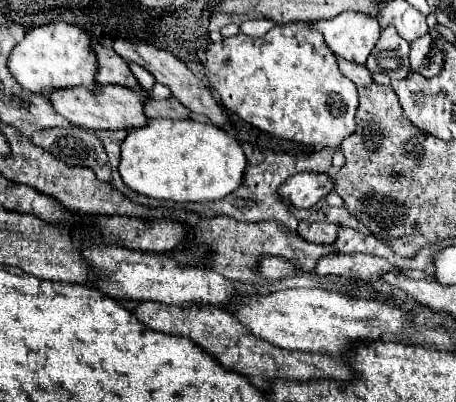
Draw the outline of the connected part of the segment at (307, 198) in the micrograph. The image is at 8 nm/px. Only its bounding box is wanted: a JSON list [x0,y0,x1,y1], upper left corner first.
[280,173,334,209]

